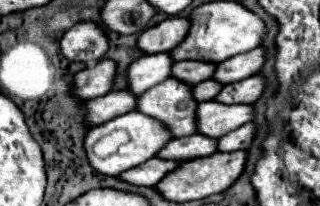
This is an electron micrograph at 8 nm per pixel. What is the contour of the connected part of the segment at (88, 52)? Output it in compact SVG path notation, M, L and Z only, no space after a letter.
M78 23L62 35L60 53L68 61L76 63L96 63L104 51L108 51L108 39L100 25L96 23Z

